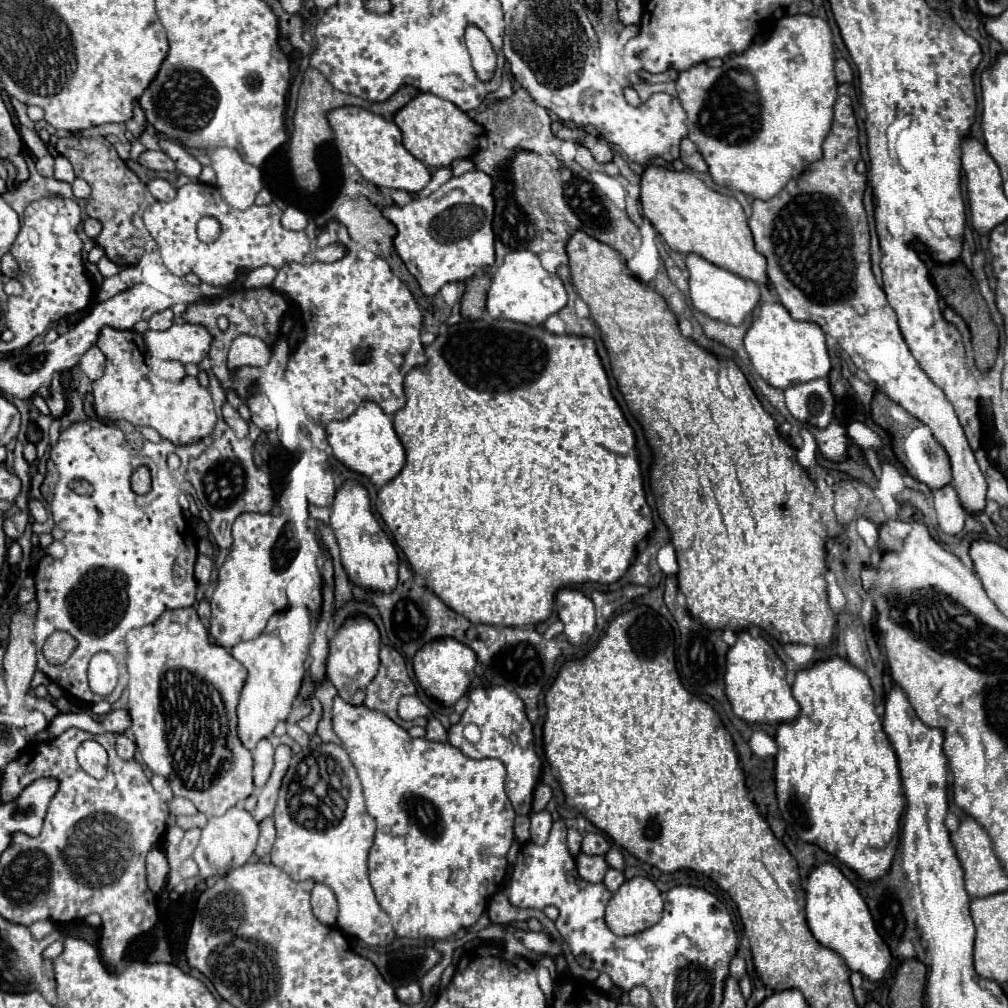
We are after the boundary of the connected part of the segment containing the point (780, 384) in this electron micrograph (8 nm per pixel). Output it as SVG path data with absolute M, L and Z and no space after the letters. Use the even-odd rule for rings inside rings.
M779 302L759 304L757 316L745 336L745 350L759 376L773 388L781 390L797 382L827 378L832 368L825 344L825 332L815 322L793 320L785 306Z

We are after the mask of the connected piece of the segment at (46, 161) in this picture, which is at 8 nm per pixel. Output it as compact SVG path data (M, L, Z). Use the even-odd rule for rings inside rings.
M47 154L45 158L39 158L37 162L35 162L35 166L37 166L37 172L41 174L41 176L53 176L53 156L51 154Z

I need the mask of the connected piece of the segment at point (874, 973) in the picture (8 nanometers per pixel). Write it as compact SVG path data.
M825 862L813 870L807 882L807 924L819 944L835 950L847 962L851 972L863 974L867 980L877 982L883 978L885 970L891 964L889 946L877 934L871 912L857 892L857 888L835 868L833 864Z

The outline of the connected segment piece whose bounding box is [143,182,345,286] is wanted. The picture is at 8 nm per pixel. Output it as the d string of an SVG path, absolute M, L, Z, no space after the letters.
M191 182L181 186L171 202L155 202L149 206L143 214L143 222L159 244L163 264L171 274L187 276L193 272L211 286L233 284L239 278L239 270L255 270L267 264L279 270L291 262L335 262L345 256L345 246L341 244L331 244L313 252L305 232L293 232L281 226L281 214L283 210L275 202L251 206L245 212L233 210L215 186Z

